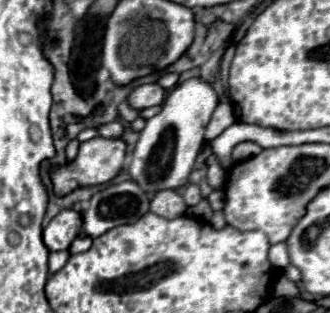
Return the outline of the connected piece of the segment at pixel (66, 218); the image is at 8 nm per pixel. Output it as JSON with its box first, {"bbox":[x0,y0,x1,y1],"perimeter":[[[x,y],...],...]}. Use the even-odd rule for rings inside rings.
{"bbox":[43,209,81,251],"perimeter":[[[73,209],[61,211],[43,231],[43,241],[49,251],[65,251],[69,249],[71,241],[79,235],[81,229],[81,215]]]}

